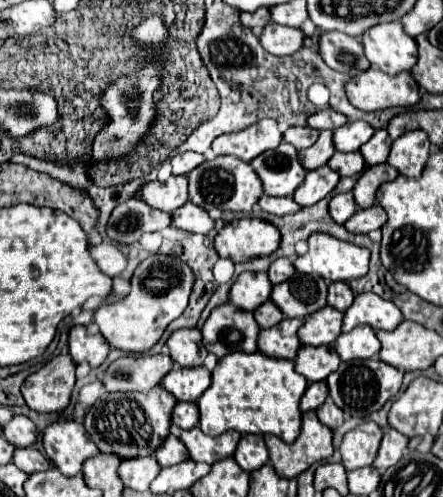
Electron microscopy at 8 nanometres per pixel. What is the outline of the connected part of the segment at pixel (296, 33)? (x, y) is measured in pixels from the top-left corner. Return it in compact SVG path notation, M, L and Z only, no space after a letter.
M268 23L268 27L264 27L260 35L260 43L268 47L268 53L278 57L294 55L302 47L302 41L304 41L304 33L300 29L276 25L276 23Z

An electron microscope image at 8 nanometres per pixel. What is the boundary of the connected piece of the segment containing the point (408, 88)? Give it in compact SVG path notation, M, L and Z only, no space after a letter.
M366 69L346 83L350 103L362 111L378 111L386 107L408 107L420 101L418 83L408 71L388 75L380 69Z

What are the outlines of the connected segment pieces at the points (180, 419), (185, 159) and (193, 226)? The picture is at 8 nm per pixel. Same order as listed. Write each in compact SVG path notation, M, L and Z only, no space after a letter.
M178 401L172 409L172 423L184 429L192 429L198 425L198 405L190 401Z
M176 153L170 157L172 175L188 175L188 171L192 171L202 161L204 161L204 155L200 153Z
M186 203L180 209L172 213L172 225L190 233L208 233L214 227L214 221L208 217L208 213L202 207L196 207L194 203Z

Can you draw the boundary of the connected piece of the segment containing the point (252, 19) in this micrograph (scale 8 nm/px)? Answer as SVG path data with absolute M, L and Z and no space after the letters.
M256 9L254 13L240 13L240 21L244 27L264 27L268 21L270 21L270 15L268 15L268 9Z

